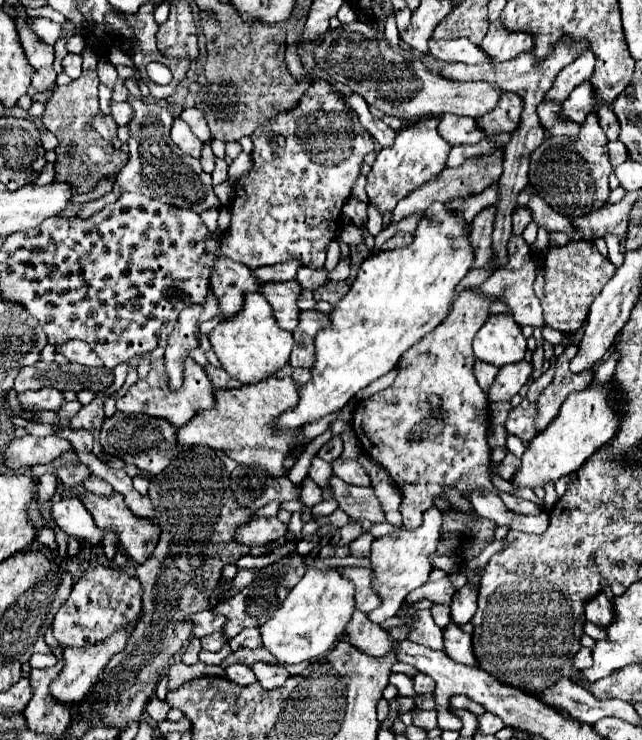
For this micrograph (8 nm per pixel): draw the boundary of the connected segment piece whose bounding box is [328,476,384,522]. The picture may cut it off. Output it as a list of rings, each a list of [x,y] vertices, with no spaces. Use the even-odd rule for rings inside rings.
[[[332,476],[328,480],[328,484],[334,492],[334,500],[350,518],[358,518],[358,520],[366,518],[370,522],[384,522],[380,502],[374,496],[372,488],[352,486],[352,484],[340,480],[338,476]]]

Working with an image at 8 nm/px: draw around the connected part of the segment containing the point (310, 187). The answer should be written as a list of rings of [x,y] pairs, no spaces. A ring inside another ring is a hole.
[[[314,78],[294,110],[278,114],[274,122],[268,122],[266,126],[258,128],[252,136],[254,164],[252,170],[236,182],[236,196],[230,206],[232,224],[226,230],[224,240],[220,242],[220,252],[232,258],[234,262],[246,264],[248,268],[280,264],[290,260],[298,260],[302,266],[314,266],[314,270],[318,270],[318,266],[324,266],[328,244],[336,238],[336,232],[340,228],[338,222],[342,216],[342,206],[346,204],[350,190],[354,186],[354,182],[344,182],[344,176],[356,178],[360,174],[364,158],[358,156],[358,142],[354,140],[356,136],[372,138],[368,130],[360,124],[358,114],[346,106],[344,94],[338,88],[330,86],[328,80]],[[276,134],[280,134],[286,144],[278,146],[274,156],[270,140]]]

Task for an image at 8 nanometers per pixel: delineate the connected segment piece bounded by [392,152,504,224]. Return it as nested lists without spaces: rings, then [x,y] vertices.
[[[492,152],[488,156],[480,156],[474,158],[470,162],[464,162],[458,168],[444,168],[442,174],[438,174],[436,178],[432,178],[430,182],[426,182],[424,186],[420,186],[416,192],[412,192],[408,198],[400,200],[394,214],[392,214],[392,222],[400,222],[402,218],[414,214],[414,212],[424,212],[432,202],[440,200],[440,202],[448,202],[452,198],[462,198],[462,196],[470,196],[470,194],[480,194],[482,190],[486,190],[488,186],[496,184],[500,174],[502,174],[502,164],[504,164],[504,152]]]

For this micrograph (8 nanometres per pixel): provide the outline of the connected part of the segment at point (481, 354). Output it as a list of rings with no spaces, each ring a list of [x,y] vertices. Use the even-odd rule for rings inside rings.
[[[490,314],[474,338],[476,358],[494,366],[520,362],[524,350],[526,338],[510,314]]]

